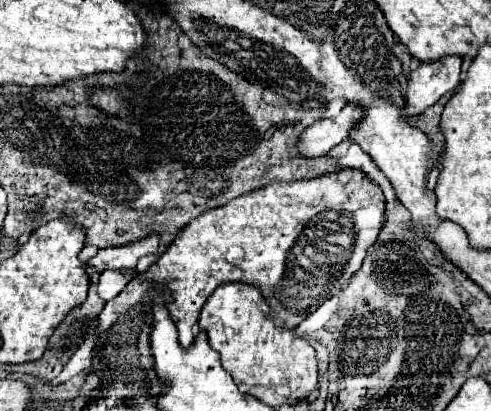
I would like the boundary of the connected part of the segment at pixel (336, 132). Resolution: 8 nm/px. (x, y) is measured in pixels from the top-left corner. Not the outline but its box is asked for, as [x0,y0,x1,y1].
[297,106,363,158]

